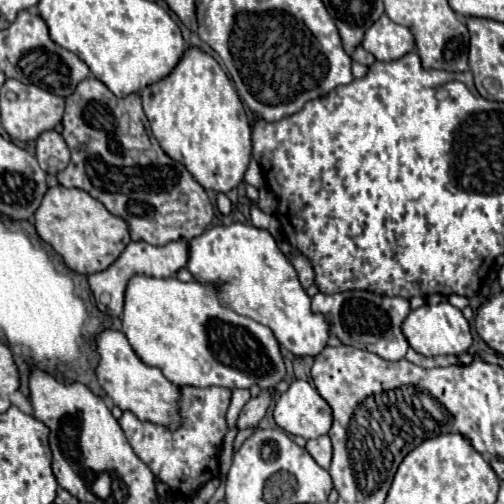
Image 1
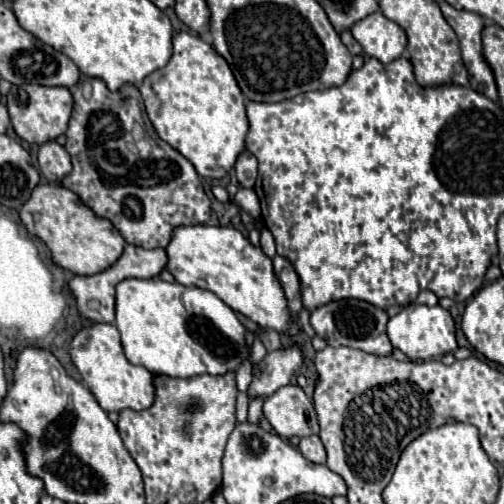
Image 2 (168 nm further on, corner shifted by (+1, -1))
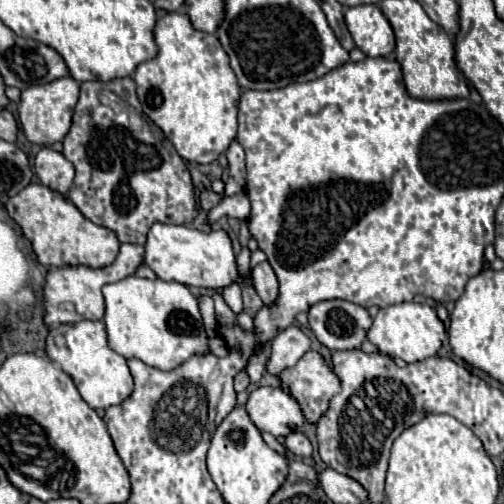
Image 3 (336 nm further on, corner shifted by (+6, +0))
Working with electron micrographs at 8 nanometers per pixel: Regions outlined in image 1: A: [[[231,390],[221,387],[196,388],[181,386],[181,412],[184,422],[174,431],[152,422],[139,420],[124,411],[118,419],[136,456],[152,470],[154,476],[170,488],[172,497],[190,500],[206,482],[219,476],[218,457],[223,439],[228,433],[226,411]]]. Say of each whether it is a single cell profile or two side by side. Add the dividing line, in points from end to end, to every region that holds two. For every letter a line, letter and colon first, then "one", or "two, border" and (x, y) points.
A: one

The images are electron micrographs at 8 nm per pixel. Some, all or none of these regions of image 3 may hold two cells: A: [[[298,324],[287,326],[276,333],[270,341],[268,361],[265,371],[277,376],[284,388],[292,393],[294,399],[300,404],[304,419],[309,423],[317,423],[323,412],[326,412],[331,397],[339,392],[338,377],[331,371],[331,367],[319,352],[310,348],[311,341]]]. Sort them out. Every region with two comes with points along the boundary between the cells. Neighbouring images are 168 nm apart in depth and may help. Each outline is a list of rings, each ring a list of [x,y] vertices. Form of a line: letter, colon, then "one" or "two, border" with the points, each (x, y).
A: two, border (310, 348), (295, 364), (277, 376)

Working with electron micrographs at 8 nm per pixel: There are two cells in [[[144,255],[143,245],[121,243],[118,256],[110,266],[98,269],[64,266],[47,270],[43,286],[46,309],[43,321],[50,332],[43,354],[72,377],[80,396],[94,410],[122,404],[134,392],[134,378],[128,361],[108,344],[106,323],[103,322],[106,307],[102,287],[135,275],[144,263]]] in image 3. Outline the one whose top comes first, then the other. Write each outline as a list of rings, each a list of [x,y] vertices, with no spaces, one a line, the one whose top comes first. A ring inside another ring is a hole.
[[[121,243],[116,260],[104,268],[91,269],[87,266],[51,267],[47,270],[43,299],[45,300],[45,315],[43,321],[51,327],[62,324],[81,322],[81,320],[103,320],[106,307],[102,294],[105,284],[119,282],[133,276],[144,263],[145,251],[143,245]]]
[[[81,320],[51,327],[49,331],[44,356],[57,363],[57,366],[72,377],[80,396],[90,408],[108,409],[122,404],[134,392],[134,378],[128,361],[110,348],[106,323],[103,320]]]

